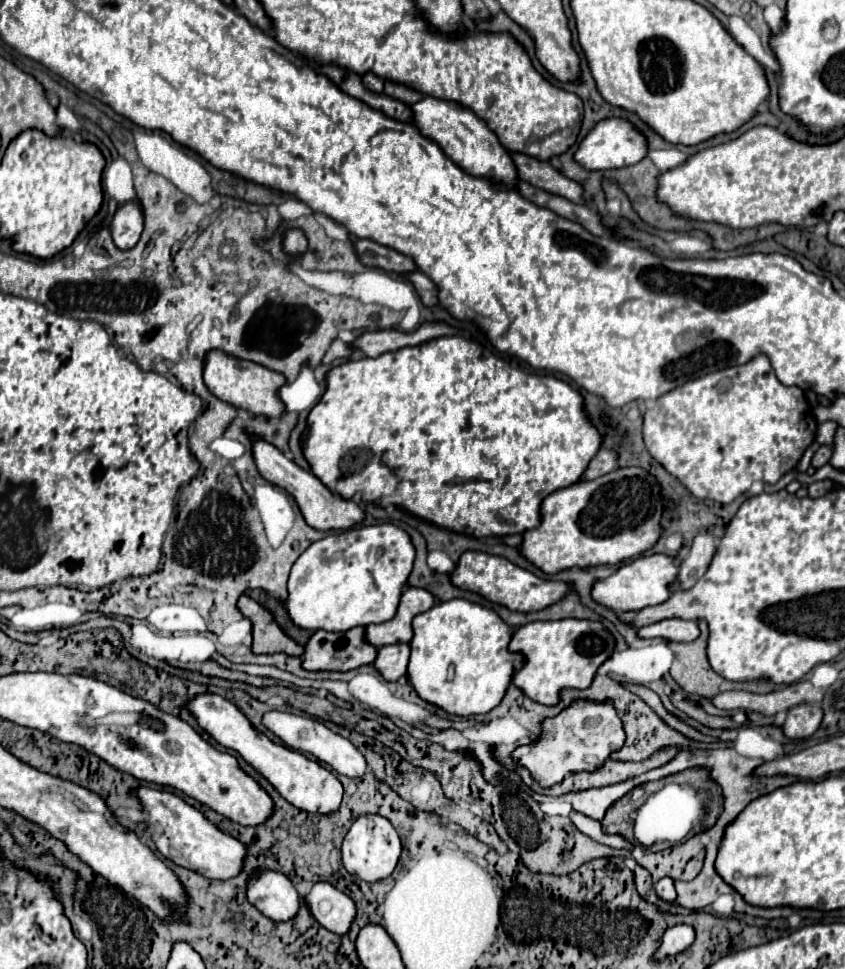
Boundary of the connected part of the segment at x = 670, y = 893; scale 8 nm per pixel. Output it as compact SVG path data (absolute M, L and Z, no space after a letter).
M662 877L656 885L654 885L656 893L664 899L664 901L676 901L676 889L674 889L674 881L670 877Z

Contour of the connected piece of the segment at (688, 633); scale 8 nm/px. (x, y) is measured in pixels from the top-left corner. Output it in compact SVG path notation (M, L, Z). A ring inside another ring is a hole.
M668 619L668 621L658 621L658 623L638 629L638 635L640 637L662 637L668 641L694 641L700 635L700 629L696 621Z

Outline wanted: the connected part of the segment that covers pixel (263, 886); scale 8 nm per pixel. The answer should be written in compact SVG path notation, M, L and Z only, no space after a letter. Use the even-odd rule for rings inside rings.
M256 871L246 881L246 895L248 901L272 921L288 921L298 913L300 897L290 879L278 871Z

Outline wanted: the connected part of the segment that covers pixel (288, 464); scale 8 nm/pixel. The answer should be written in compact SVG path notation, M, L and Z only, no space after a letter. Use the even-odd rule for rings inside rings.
M254 439L254 445L252 445L252 451L254 451L254 461L258 465L258 471L260 475L278 485L278 487L284 487L298 503L306 523L318 531L330 531L330 529L350 529L354 527L356 523L360 523L364 519L364 509L348 499L342 499L338 493L332 493L312 471L306 471L302 467L298 467L290 457L286 457L282 451L278 451L274 445L262 441L262 439Z

